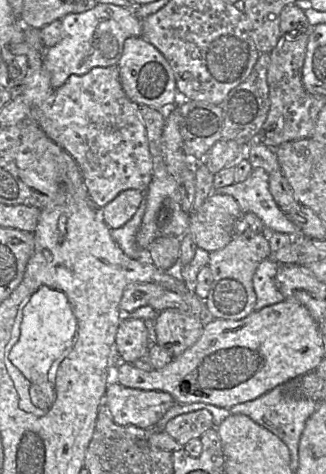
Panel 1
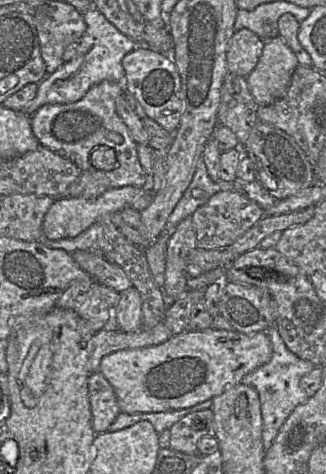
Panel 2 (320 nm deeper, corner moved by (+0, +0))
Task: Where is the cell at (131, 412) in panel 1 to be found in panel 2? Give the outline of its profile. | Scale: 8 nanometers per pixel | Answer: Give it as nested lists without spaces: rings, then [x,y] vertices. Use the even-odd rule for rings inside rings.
[[[100,372],[92,373],[88,379],[88,394],[93,430],[96,435],[105,433],[121,413],[114,389]]]

